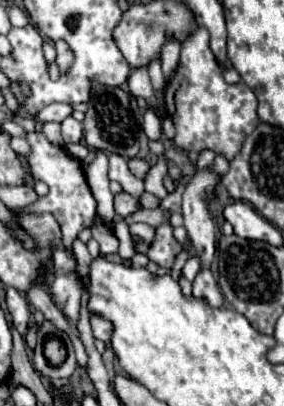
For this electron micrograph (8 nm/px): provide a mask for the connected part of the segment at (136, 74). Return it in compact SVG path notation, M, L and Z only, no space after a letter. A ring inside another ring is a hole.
M137 67L133 69L133 73L129 75L129 89L135 97L143 97L147 103L151 103L155 107L155 97L153 97L153 87L149 81L149 73L145 67Z

